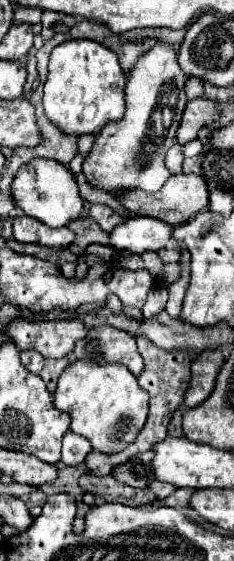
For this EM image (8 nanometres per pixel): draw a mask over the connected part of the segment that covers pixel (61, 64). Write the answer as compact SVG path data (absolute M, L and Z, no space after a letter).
M92 40L62 42L52 50L44 84L46 118L70 136L96 136L108 122L124 116L124 84L126 74L114 52Z

